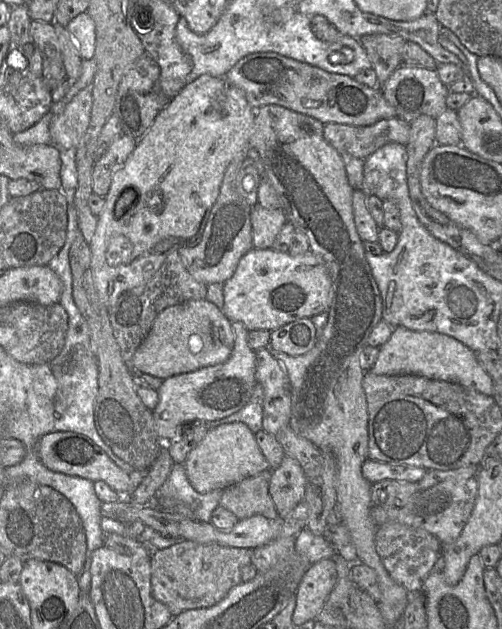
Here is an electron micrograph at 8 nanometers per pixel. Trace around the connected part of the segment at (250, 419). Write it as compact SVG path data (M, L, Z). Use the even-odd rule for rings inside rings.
M257 383L249 401L240 410L229 416L211 420L210 423L206 423L206 426L211 429L226 423L242 422L253 433L256 433L262 429L262 410L263 387L260 383Z

